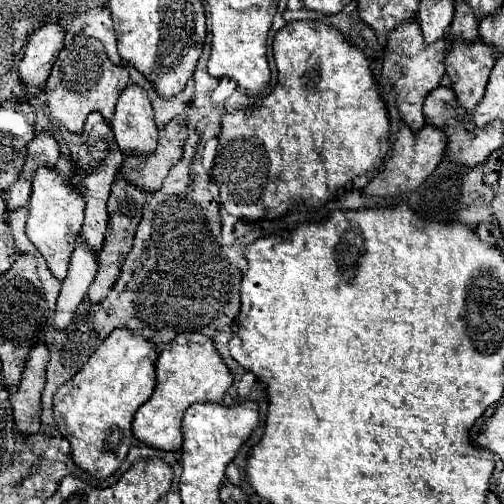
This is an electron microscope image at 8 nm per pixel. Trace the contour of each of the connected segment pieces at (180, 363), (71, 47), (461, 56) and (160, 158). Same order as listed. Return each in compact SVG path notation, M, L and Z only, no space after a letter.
M181 333L171 343L163 347L155 363L157 385L151 399L139 407L133 419L133 437L157 451L179 451L183 443L181 419L183 413L197 401L201 403L221 403L225 391L231 387L233 377L215 351L211 339L201 333Z
M83 35L67 37L65 47L57 55L53 71L45 85L51 117L71 133L81 133L87 115L93 111L101 113L109 121L113 117L113 109L121 91L127 87L127 79L129 73L109 61L103 45L97 39Z
M461 39L455 41L453 47L455 49L451 49L445 57L447 75L451 77L451 89L455 91L459 105L471 117L485 95L489 73L497 61L495 49L491 49L483 41L467 45Z
M173 119L161 131L155 153L149 159L139 159L135 155L127 155L123 169L121 169L121 175L131 185L141 187L143 193L159 191L169 169L181 159L185 139L187 139L185 123L179 119Z

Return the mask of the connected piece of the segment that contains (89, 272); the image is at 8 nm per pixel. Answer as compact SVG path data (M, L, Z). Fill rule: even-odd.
M79 245L71 253L69 273L63 279L61 293L57 297L57 311L55 311L55 325L57 329L65 329L71 323L71 317L77 305L87 295L89 285L93 283L97 273L97 257L85 245Z

